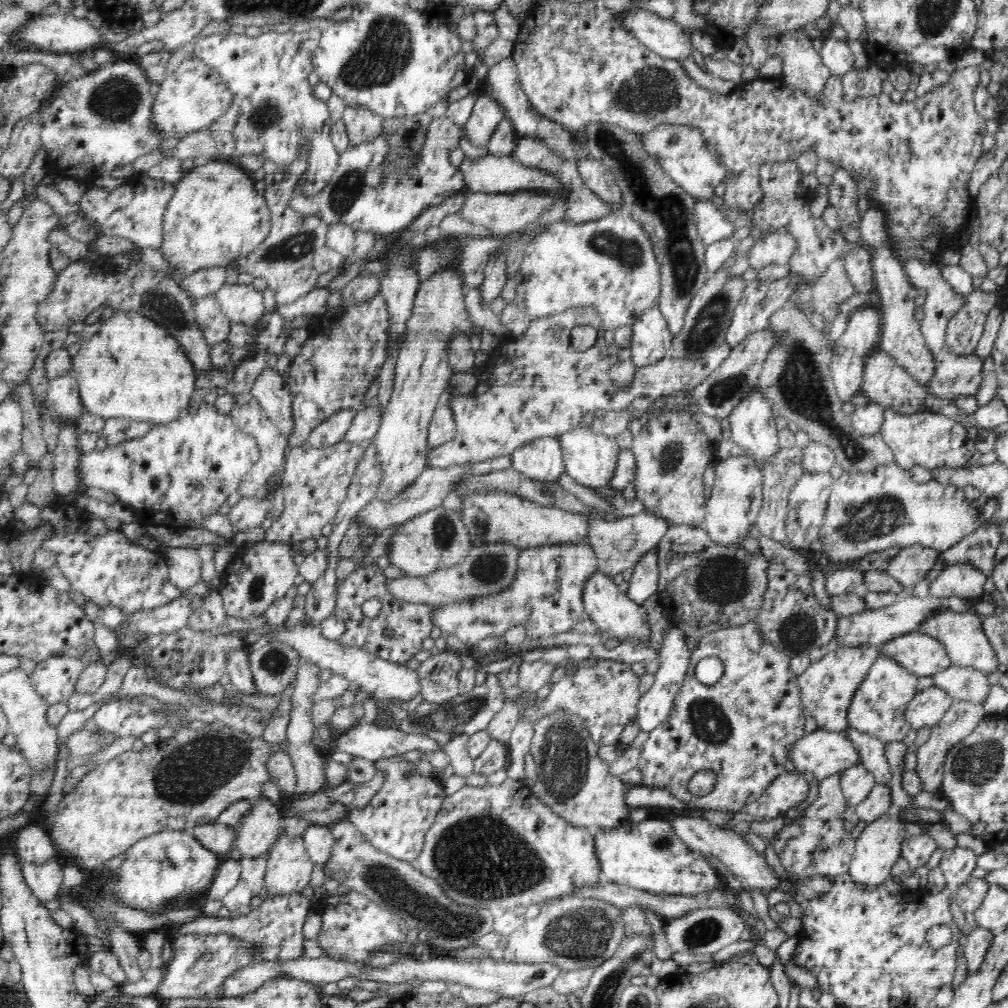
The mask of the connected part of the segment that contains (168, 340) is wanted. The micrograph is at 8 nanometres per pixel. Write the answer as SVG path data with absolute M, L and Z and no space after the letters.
M116 311L111 318L104 317L100 332L81 343L76 356L72 358L71 373L79 386L79 395L86 413L104 419L131 419L152 424L168 424L188 411L194 392L197 372L178 338L168 336L168 332L157 322L142 316L138 311Z

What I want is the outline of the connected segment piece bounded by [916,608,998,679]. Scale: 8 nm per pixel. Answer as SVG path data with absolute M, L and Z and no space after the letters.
M944 608L933 618L925 621L916 632L932 636L940 641L953 665L972 667L994 679L998 677L998 657L994 653L992 643L985 636L981 617L974 614L974 612L953 612L950 608Z

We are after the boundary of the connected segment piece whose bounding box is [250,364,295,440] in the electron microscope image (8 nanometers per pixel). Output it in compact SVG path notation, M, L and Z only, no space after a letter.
M275 366L264 369L252 385L252 399L264 409L266 416L282 431L288 440L293 433L294 419L292 397L286 378L281 376Z

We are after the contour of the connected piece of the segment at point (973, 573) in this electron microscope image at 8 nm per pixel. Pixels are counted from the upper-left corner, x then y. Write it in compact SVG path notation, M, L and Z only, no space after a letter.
M958 563L944 567L930 584L929 595L942 600L949 597L960 597L967 601L979 600L983 595L987 576L972 564Z

